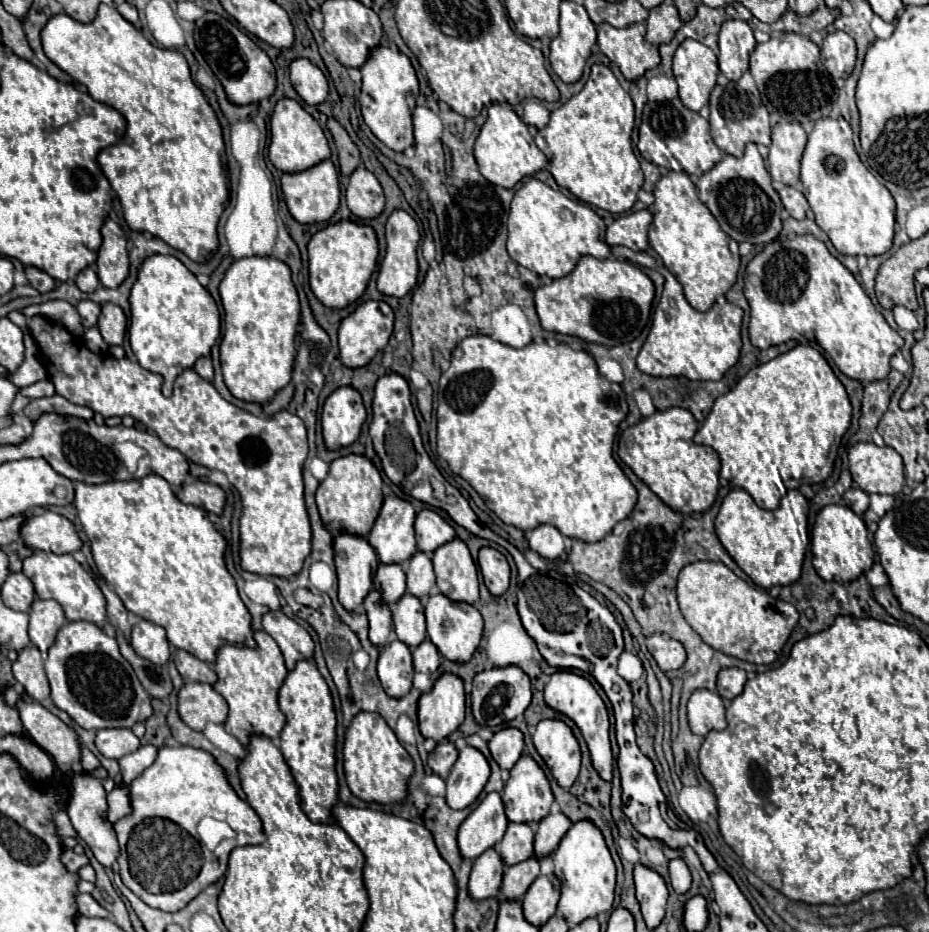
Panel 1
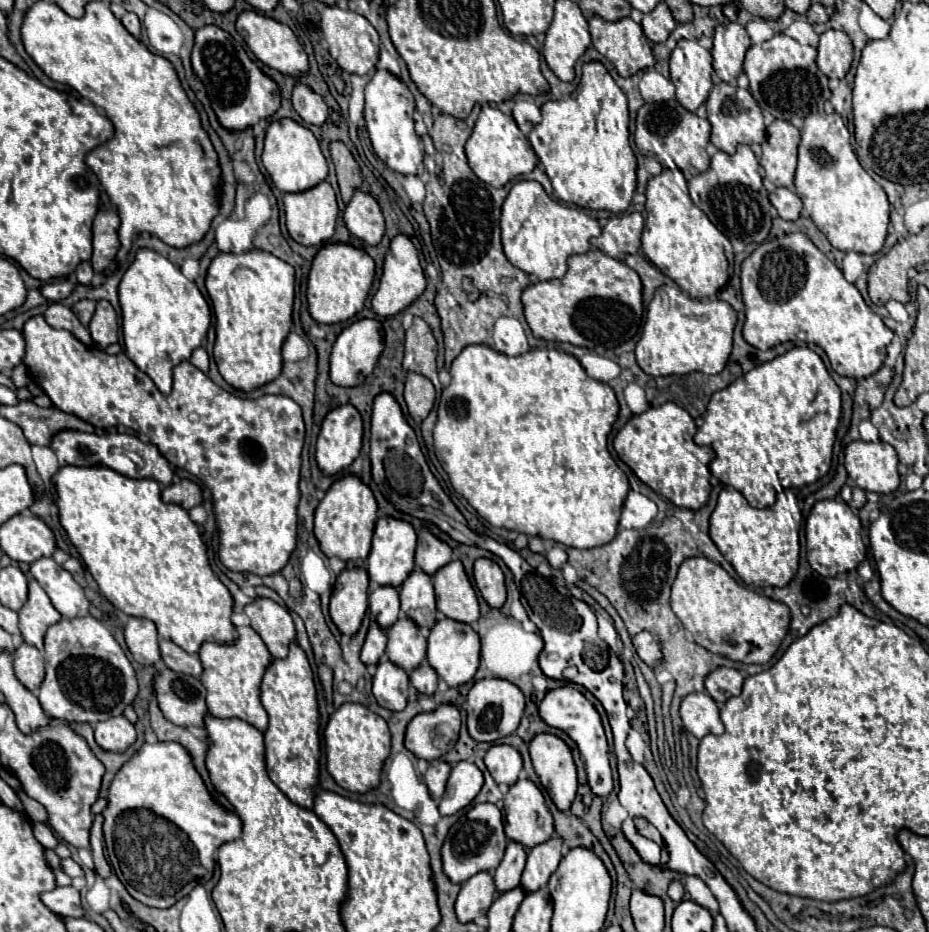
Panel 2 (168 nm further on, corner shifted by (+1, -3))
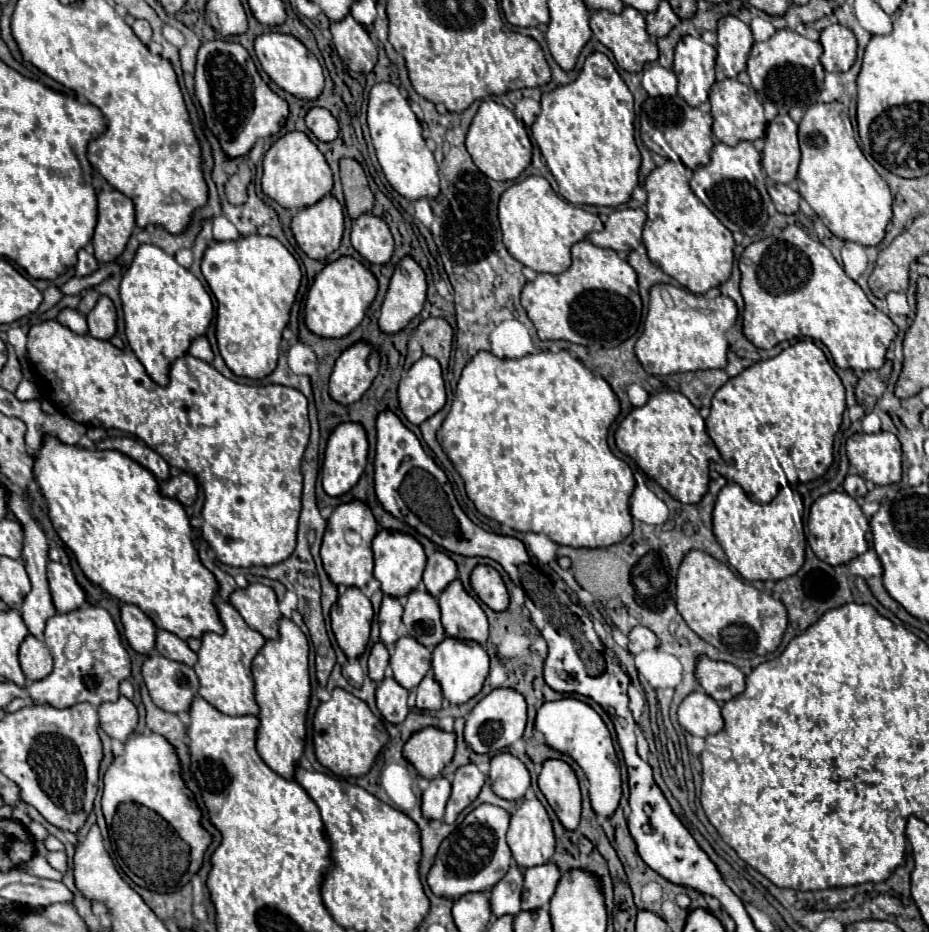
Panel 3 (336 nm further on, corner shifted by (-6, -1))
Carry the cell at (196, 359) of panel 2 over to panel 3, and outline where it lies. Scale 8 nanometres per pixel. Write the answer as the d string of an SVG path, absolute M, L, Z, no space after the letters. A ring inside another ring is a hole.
M198 336L190 348L188 348L188 354L204 360L204 362L212 362L212 348L210 348L210 342L206 340L206 336Z

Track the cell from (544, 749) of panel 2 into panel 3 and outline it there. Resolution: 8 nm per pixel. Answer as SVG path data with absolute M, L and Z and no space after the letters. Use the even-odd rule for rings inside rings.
M546 760L538 776L538 786L566 830L580 824L580 786L574 770L562 760Z

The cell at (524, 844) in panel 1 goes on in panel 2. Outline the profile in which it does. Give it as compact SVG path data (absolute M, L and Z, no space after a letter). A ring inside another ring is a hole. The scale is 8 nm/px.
M511 840L501 864L493 872L493 880L495 880L495 886L499 892L507 892L509 888L519 886L521 872L525 868L525 858L527 858L527 848L523 844L517 844L515 840Z

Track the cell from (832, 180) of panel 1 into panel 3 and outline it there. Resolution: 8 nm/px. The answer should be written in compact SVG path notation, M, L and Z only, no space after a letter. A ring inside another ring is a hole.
M842 102L830 104L812 104L802 122L798 124L798 138L802 160L798 168L798 192L812 206L812 210L820 216L824 226L842 240L852 240L862 246L876 246L882 242L886 224L892 218L892 194L888 184L880 178L880 174L872 168L872 164L864 158L860 146L854 140L854 130L848 118L848 108Z

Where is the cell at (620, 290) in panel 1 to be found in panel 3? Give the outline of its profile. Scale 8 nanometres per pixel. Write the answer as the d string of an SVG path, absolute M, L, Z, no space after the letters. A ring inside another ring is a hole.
M588 240L572 246L572 266L564 274L538 274L536 280L522 288L520 304L534 322L540 340L568 340L586 348L598 344L600 348L616 346L636 334L642 320L642 302L638 294L638 280L634 268L622 260L614 250L598 248Z

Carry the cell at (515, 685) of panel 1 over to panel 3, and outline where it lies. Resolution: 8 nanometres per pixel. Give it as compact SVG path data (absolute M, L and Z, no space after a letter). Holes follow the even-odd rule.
M496 688L486 698L482 698L474 710L470 712L464 728L464 742L474 754L496 754L502 748L512 746L516 740L522 738L526 728L526 702L524 698L510 688Z

